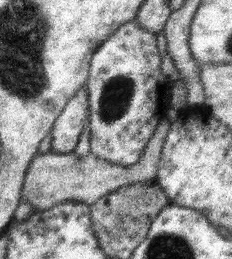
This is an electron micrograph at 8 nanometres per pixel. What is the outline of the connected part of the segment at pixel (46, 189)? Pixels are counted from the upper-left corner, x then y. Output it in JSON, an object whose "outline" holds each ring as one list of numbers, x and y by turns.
{"outline":[[161,118,143,154,131,166,100,159,91,152,87,156,77,156,74,152,37,154,26,172,21,201,29,202,35,209,40,210,53,208,60,202,68,200,76,200,90,205,99,201,102,196,109,195,123,186,156,181,162,146,169,129,170,122,167,118]]}

